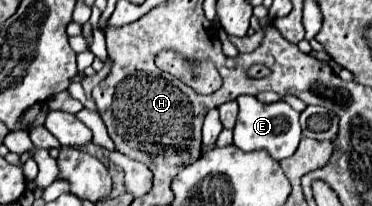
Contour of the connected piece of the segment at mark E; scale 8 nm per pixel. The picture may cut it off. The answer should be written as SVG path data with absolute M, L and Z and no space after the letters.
M241 95L237 98L239 116L233 128L233 144L243 152L253 150L267 150L271 158L285 160L295 154L299 140L301 140L301 126L299 126L299 112L295 112L287 102L279 100L273 104L263 104L255 96Z

